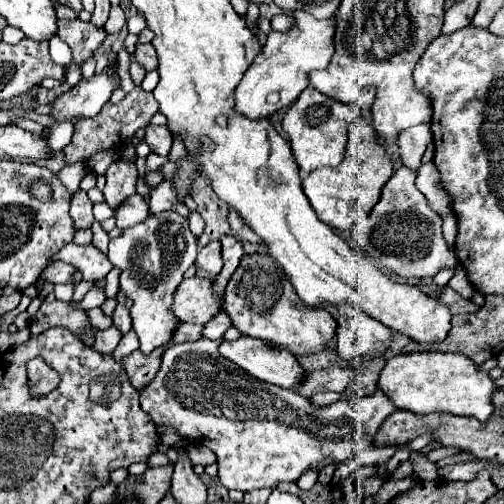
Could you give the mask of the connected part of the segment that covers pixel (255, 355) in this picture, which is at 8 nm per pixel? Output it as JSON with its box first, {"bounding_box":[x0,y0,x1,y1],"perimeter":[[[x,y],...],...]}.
{"bounding_box":[218,336,304,388],"perimeter":[[[240,336],[232,342],[222,340],[218,352],[230,362],[238,364],[250,376],[280,388],[292,388],[304,376],[298,360],[292,354],[276,350],[274,346],[268,346],[250,336]]]}

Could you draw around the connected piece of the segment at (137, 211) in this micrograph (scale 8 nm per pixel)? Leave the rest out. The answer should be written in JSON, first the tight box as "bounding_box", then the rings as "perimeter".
{"bounding_box":[116,194,148,230],"perimeter":[[[132,194],[132,198],[128,198],[128,202],[124,202],[124,206],[120,206],[120,210],[116,210],[116,226],[120,230],[126,230],[130,226],[136,226],[138,222],[142,222],[148,216],[148,202],[144,200],[144,196],[140,194]]]}

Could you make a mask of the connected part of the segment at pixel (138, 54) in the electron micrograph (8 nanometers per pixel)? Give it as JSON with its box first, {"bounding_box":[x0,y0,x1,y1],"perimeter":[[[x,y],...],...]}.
{"bounding_box":[134,44,156,72],"perimeter":[[[136,44],[134,58],[136,58],[136,62],[140,66],[146,68],[146,72],[156,70],[156,52],[154,52],[154,46],[152,44]]]}

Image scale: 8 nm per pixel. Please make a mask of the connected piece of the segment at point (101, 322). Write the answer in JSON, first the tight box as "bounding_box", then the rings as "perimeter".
{"bounding_box":[88,308,112,330],"perimeter":[[[92,308],[92,310],[88,310],[88,318],[90,318],[90,324],[96,326],[96,328],[100,328],[100,330],[112,326],[112,318],[106,316],[106,314],[102,312],[102,308]]]}

